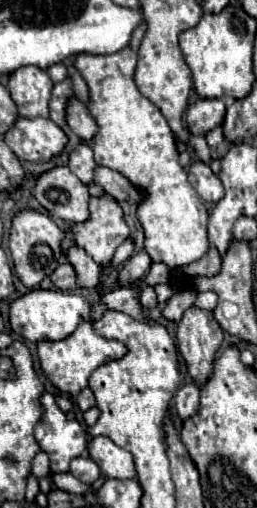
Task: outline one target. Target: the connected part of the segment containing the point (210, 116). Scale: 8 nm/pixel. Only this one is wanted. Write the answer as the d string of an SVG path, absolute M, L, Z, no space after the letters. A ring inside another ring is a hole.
M198 99L186 111L186 123L192 135L206 135L224 123L226 105L222 99Z

